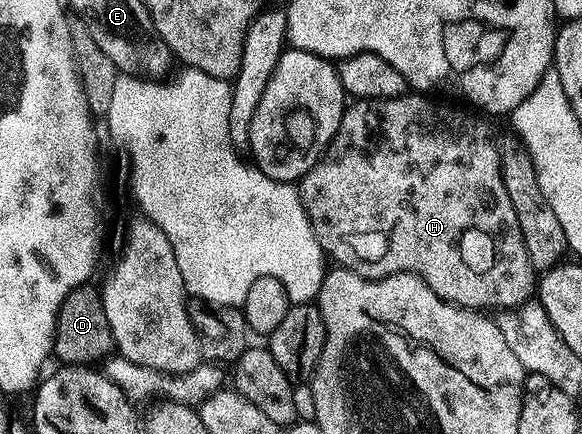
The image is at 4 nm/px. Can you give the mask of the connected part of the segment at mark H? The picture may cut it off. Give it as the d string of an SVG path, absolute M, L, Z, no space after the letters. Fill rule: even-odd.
M406 94L390 100L357 100L346 107L341 125L333 143L329 145L325 155L317 161L316 166L301 177L299 191L301 201L307 210L307 218L317 235L322 252L328 248L341 248L345 240L341 228L353 228L353 256L336 256L334 265L351 270L369 280L381 280L384 276L394 276L396 272L414 272L439 298L457 305L459 308L474 310L514 310L528 304L535 296L535 269L527 258L527 246L523 242L523 234L519 230L519 218L515 218L515 206L511 206L511 197L507 194L507 186L503 186L501 159L497 153L497 140L489 133L489 128L480 120L480 115L472 111L460 112L457 108L448 108L445 104L436 104L425 94Z

